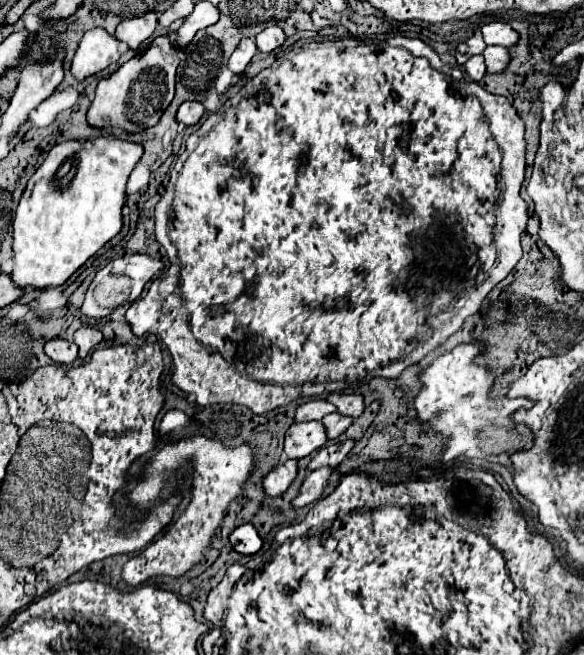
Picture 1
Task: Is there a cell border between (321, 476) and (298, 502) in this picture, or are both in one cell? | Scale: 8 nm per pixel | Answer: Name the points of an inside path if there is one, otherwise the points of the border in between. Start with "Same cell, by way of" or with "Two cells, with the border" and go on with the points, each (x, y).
Same cell, by way of (314, 493)

